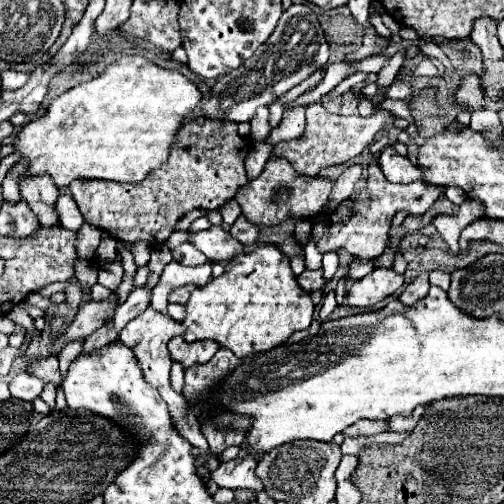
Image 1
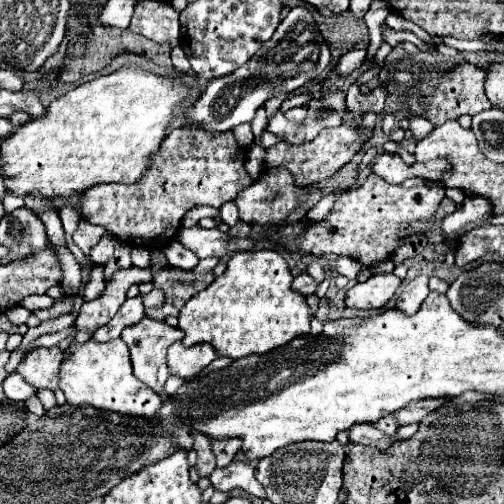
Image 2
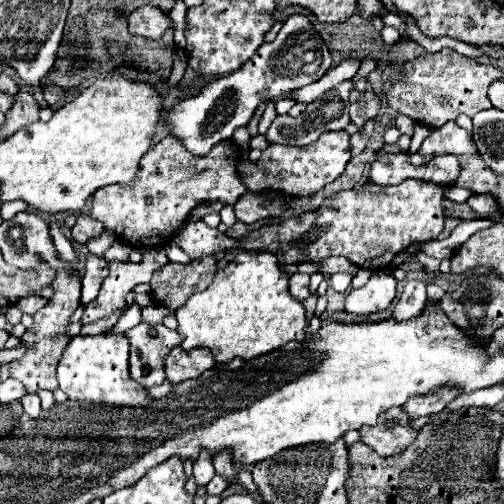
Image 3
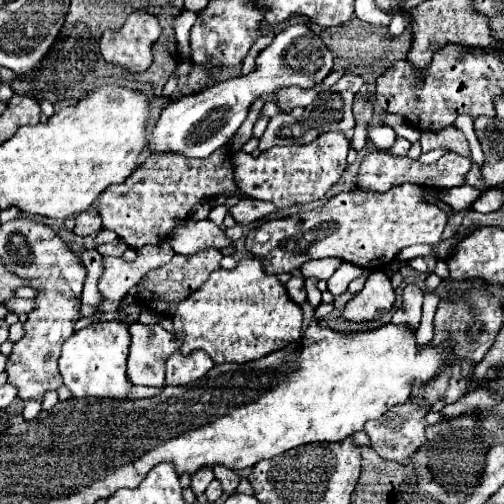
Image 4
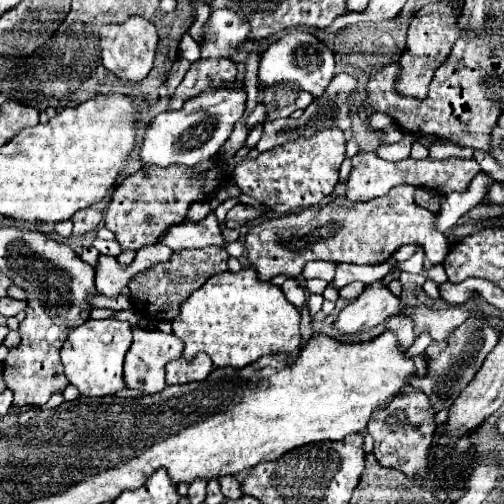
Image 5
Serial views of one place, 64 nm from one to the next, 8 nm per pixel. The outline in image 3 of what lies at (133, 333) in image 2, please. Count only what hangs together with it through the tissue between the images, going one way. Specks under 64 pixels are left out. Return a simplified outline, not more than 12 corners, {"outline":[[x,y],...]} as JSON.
{"outline":[[164,324],[130,328],[130,376],[166,380],[164,360],[180,334]]}

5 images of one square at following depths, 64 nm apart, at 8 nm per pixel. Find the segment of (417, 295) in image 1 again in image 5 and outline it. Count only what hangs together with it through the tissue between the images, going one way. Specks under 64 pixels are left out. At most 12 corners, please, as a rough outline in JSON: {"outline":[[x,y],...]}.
{"outline":[[394,316],[386,322],[408,350],[414,342],[414,324],[408,316]]}

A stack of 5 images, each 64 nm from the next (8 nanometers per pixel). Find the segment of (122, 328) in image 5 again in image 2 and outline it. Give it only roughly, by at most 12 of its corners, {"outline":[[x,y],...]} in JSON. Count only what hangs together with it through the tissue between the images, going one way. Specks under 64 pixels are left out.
{"outline":[[120,338],[72,344],[60,390],[74,406],[152,418],[162,398]]}

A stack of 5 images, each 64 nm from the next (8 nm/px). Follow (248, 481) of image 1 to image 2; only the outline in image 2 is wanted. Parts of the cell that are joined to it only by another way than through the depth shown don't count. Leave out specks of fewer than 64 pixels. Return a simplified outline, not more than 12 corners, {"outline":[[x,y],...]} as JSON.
{"outline":[[228,466],[210,476],[214,490],[242,488],[264,500],[264,488],[254,468]]}

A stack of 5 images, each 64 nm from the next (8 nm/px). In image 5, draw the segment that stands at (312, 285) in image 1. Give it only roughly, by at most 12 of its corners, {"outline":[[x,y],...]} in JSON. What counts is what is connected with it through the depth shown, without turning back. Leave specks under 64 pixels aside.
{"outline":[[286,280],[282,292],[296,308],[304,306],[306,290],[298,280]]}

